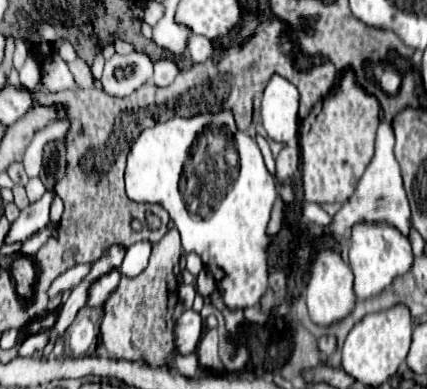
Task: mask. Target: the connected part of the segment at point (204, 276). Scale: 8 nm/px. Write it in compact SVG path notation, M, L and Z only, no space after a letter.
M201 271L197 275L197 289L199 289L199 293L203 297L209 297L209 293L217 289L217 285L215 285L215 281L213 281L213 277L211 277L209 271Z

